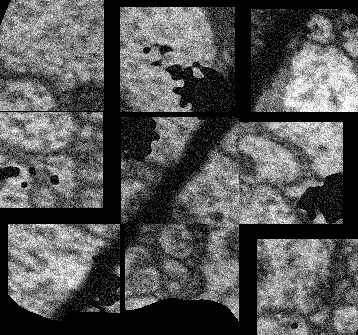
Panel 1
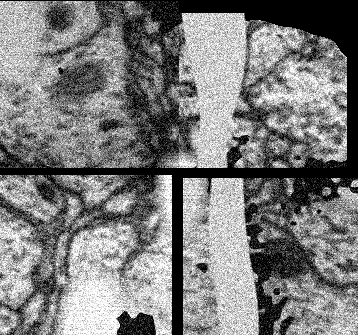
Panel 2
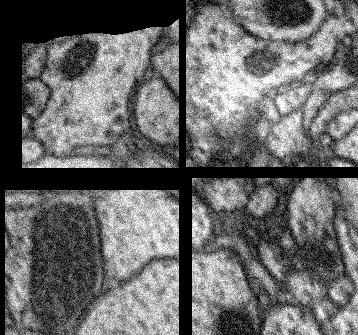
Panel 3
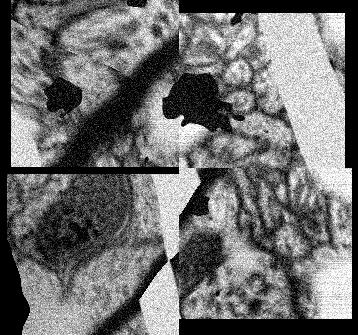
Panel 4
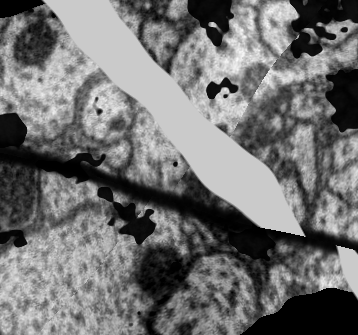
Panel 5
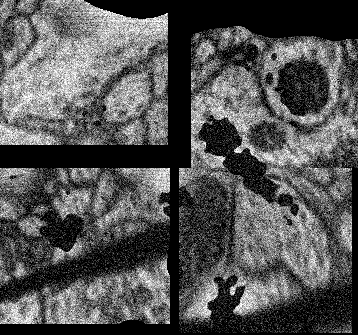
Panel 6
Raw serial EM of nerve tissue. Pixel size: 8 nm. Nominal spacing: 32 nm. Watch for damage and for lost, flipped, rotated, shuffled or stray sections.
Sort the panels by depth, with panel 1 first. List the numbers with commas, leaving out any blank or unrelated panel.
1, 2, 5, 4, 3, 6

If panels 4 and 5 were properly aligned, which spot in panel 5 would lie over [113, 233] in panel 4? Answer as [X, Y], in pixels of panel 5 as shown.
[26, 220]

